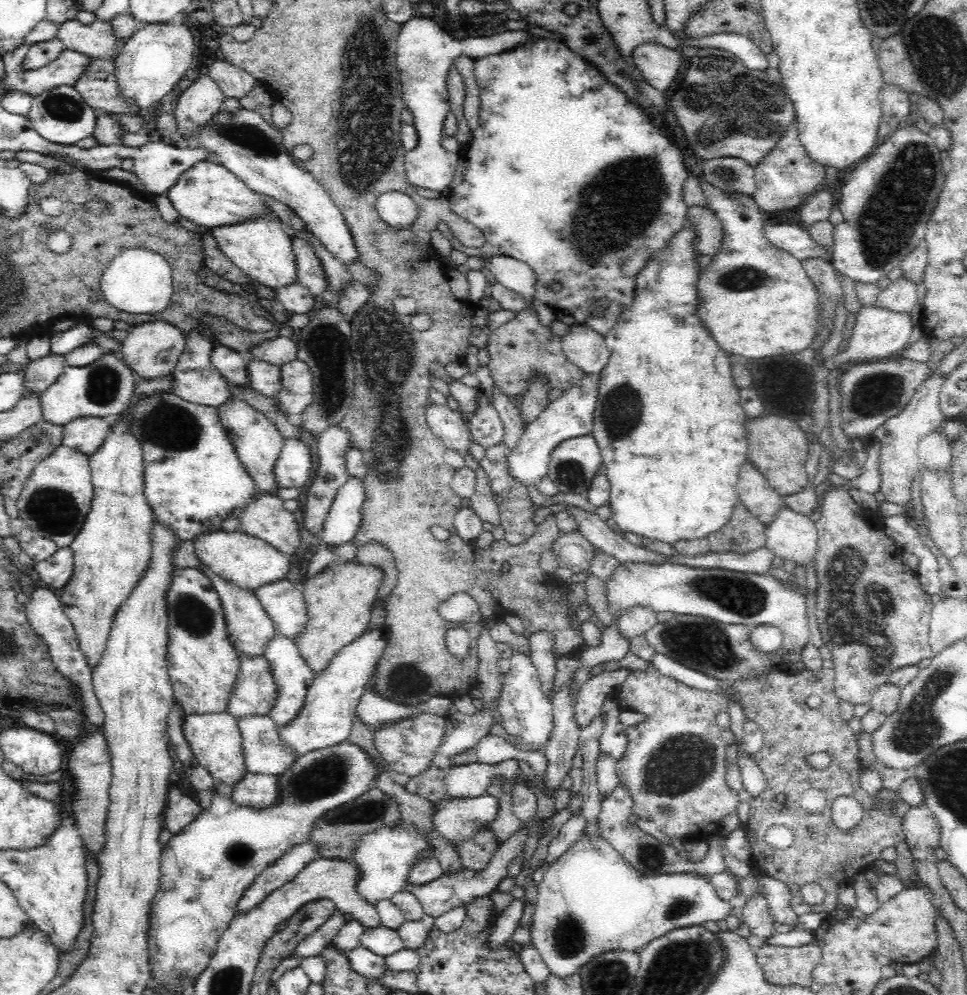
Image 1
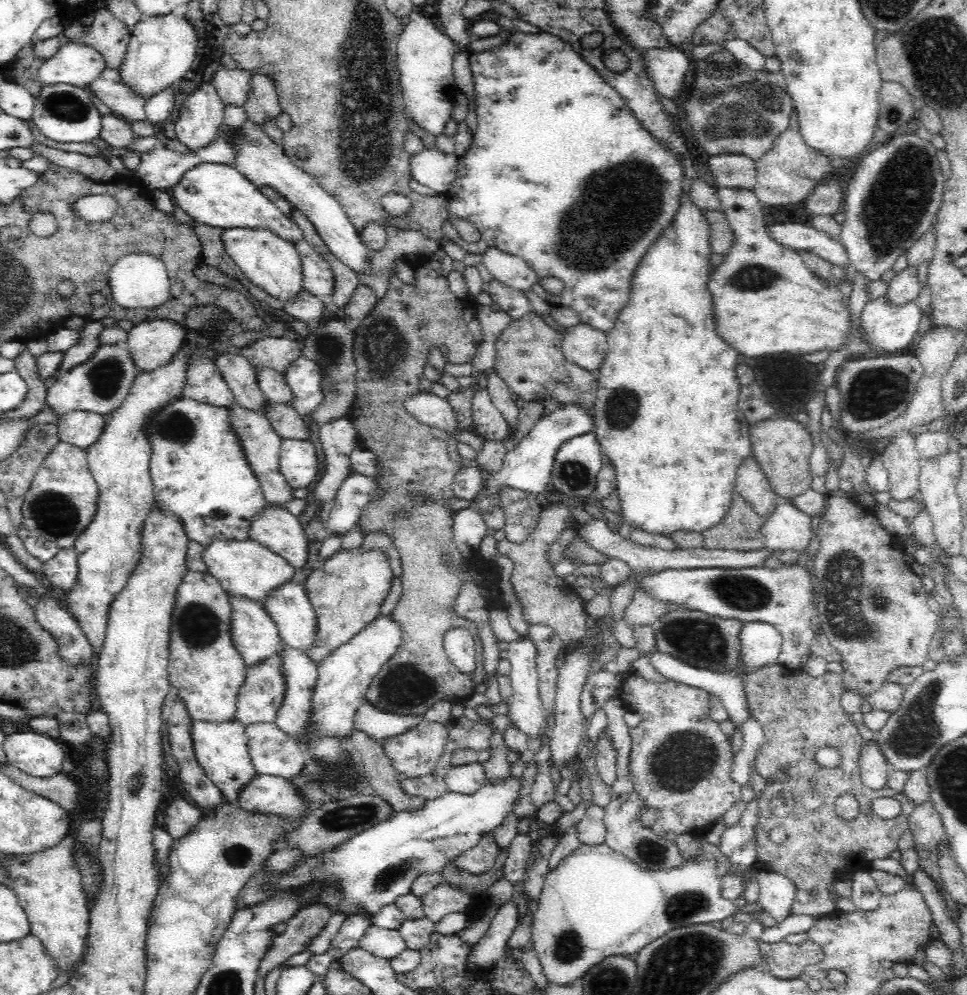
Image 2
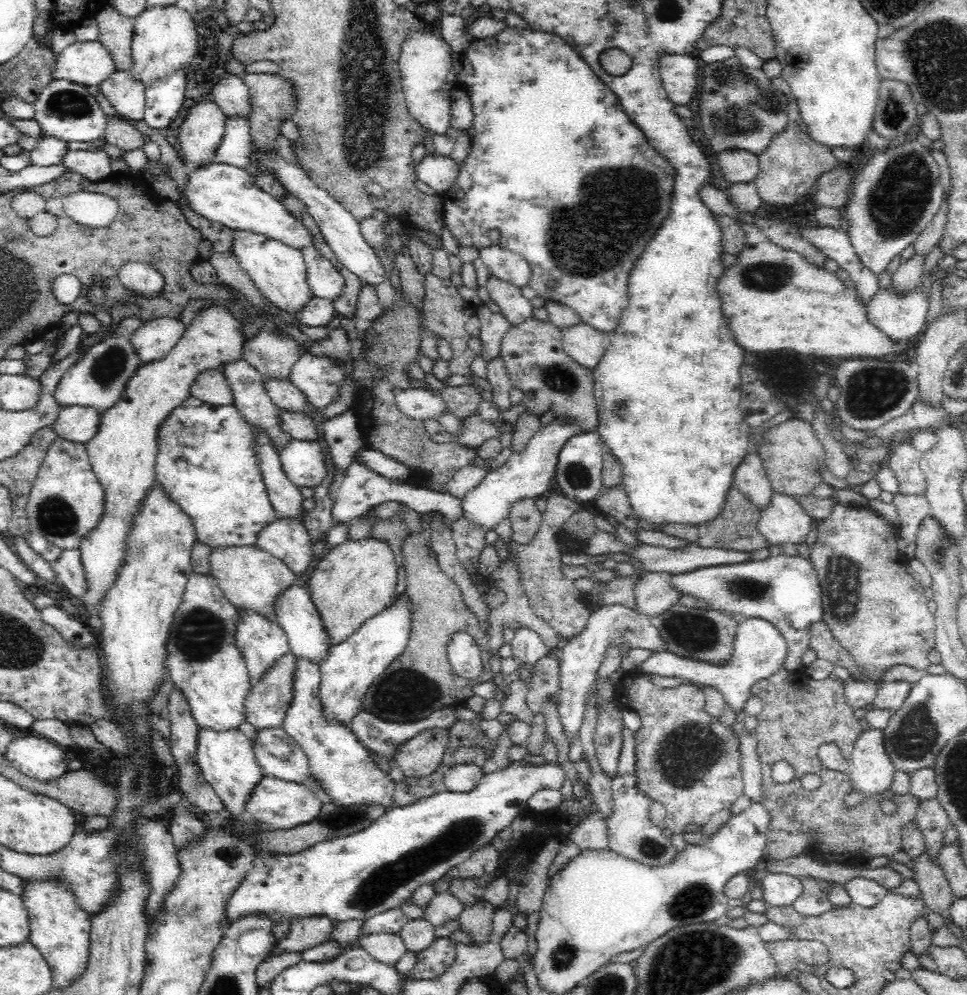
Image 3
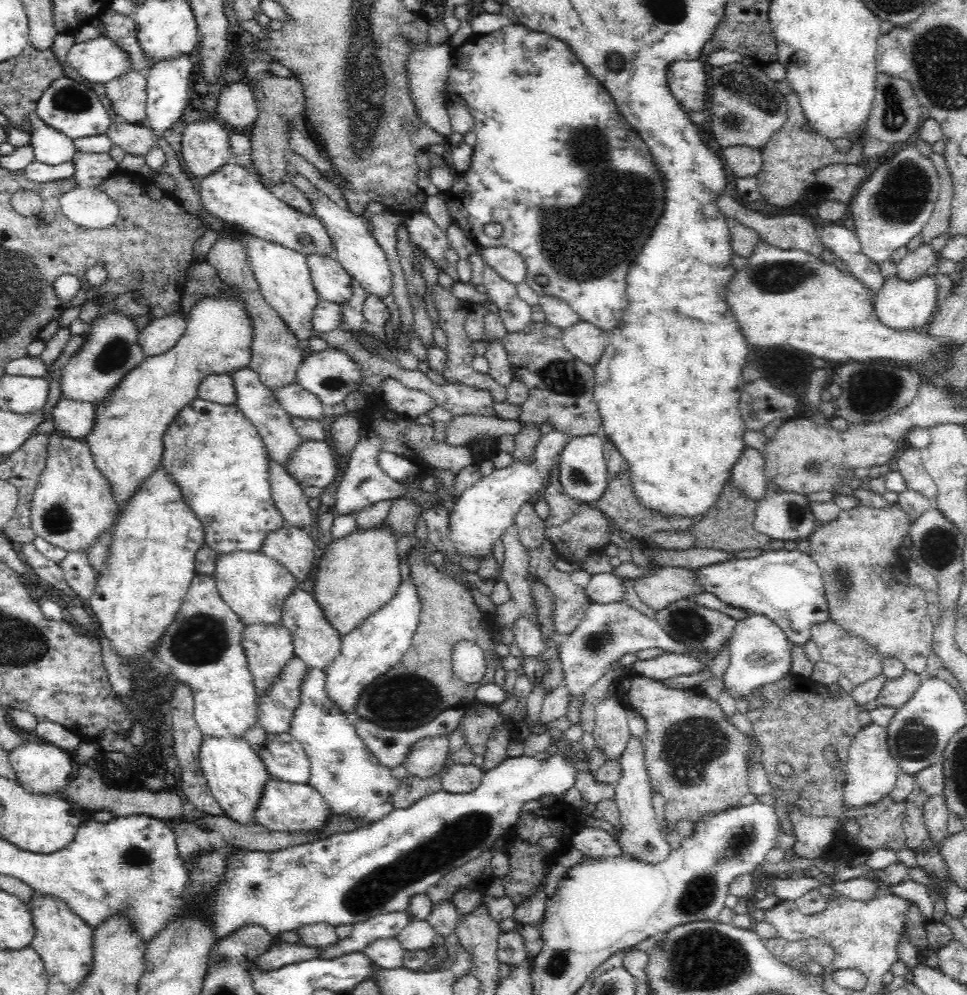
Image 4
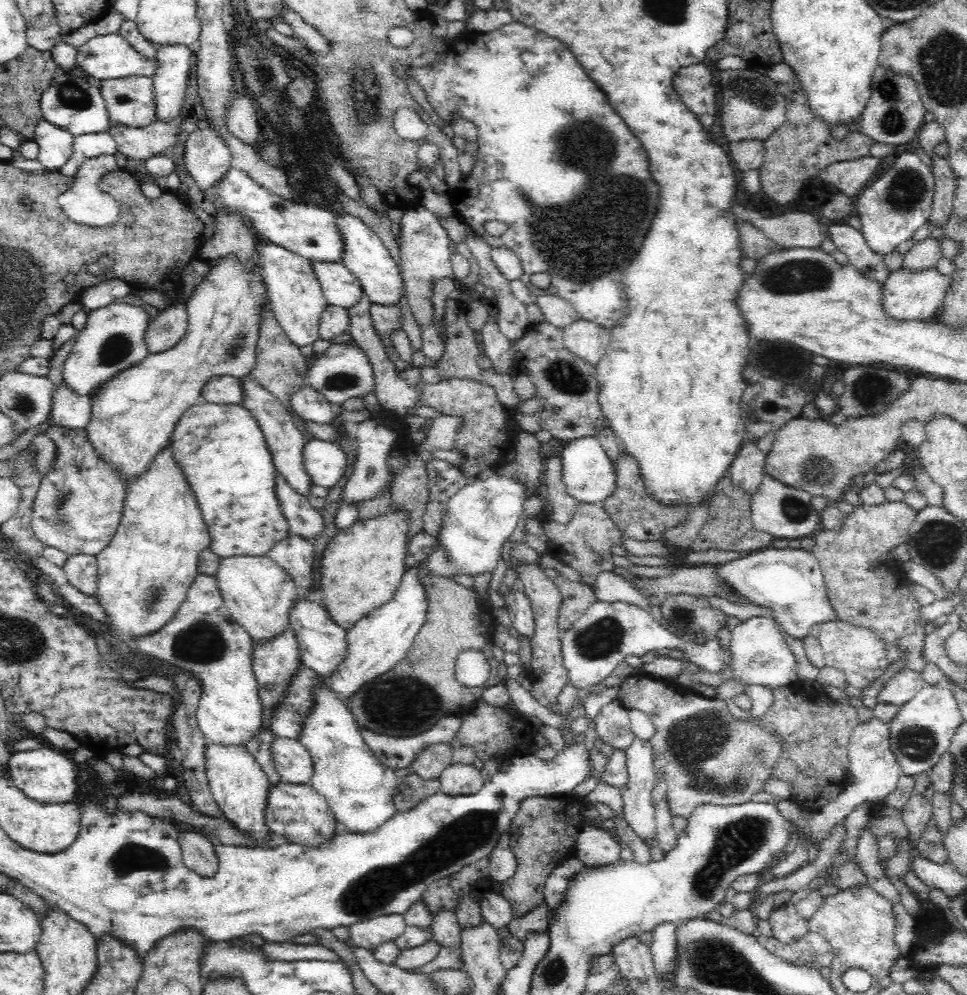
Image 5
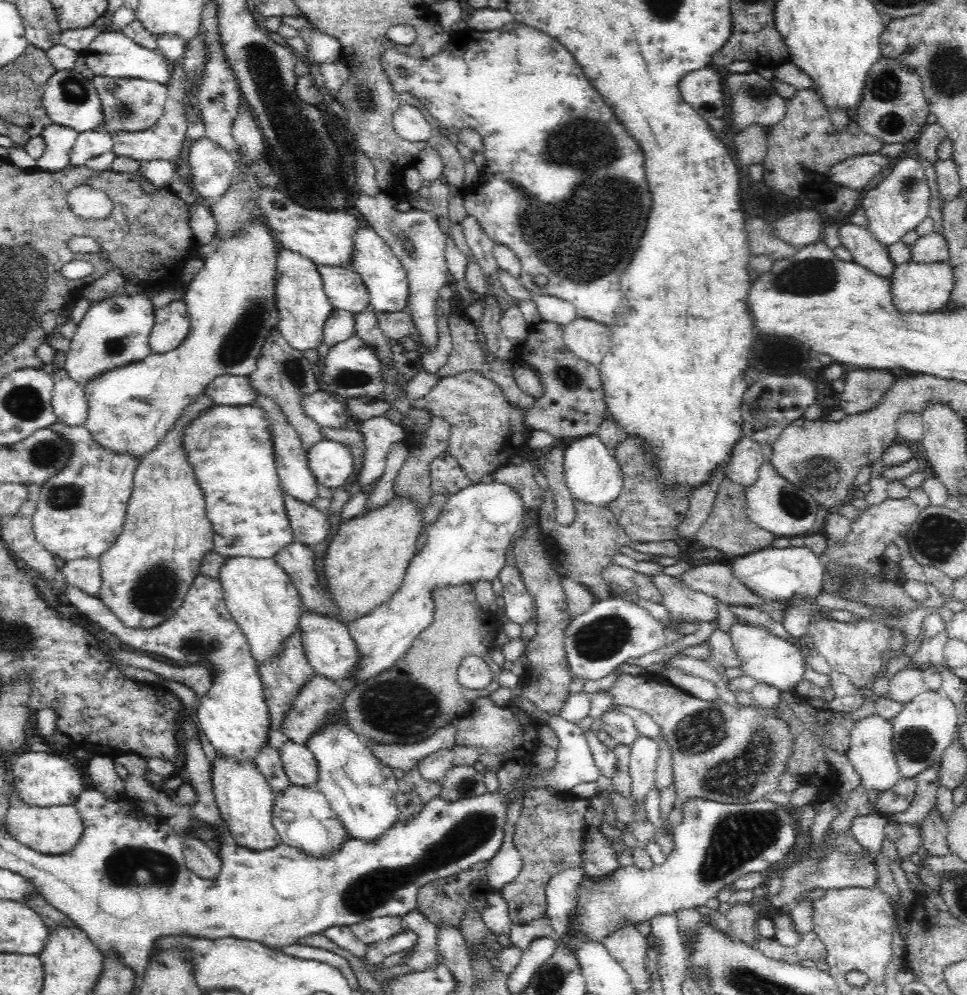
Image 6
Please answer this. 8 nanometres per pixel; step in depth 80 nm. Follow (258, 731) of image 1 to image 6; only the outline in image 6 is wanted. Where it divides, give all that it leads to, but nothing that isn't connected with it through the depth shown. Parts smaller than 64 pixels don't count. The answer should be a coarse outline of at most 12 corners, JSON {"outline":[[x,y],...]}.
{"outline":[[305,745],[277,752],[290,785],[314,787],[318,766]]}

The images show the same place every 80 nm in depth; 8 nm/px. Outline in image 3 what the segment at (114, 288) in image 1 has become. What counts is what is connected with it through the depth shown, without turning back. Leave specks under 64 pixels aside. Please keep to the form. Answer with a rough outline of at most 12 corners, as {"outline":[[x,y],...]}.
{"outline":[[148,262],[116,270],[125,300],[160,298],[166,282]]}

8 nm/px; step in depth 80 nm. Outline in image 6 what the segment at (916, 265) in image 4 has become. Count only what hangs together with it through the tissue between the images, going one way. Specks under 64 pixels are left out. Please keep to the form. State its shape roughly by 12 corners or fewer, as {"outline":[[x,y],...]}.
{"outline":[[935,231],[919,236],[910,263],[946,263],[949,248]]}

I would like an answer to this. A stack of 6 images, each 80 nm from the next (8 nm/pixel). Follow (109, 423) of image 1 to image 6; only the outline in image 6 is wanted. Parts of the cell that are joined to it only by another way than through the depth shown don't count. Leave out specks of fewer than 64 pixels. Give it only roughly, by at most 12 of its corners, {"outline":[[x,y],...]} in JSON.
{"outline":[[62,368],[52,374],[51,405],[66,426],[88,418],[85,390]]}

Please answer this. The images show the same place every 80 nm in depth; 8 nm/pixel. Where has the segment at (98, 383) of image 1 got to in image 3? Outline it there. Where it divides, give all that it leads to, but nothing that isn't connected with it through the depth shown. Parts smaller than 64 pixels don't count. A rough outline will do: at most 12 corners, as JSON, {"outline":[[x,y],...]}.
{"outline":[[131,332],[88,348],[54,386],[60,408],[101,414],[140,367]]}

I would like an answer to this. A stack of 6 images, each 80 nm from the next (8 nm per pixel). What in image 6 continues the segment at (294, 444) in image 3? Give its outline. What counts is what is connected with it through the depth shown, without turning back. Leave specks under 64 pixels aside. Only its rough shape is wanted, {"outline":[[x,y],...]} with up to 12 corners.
{"outline":[[322,439],[306,450],[317,484],[338,488],[353,473],[348,446]]}

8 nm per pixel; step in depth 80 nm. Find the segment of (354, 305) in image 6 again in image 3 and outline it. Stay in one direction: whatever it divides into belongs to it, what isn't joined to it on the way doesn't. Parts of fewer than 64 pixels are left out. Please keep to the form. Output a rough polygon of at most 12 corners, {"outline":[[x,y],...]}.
{"outline":[[313,246],[302,247],[312,296],[329,301],[344,288],[336,268]]}

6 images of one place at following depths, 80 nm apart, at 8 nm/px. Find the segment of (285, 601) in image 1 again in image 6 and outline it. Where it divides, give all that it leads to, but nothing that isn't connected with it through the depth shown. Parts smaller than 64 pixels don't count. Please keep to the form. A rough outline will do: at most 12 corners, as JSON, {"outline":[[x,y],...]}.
{"outline":[[302,606],[296,630],[306,660],[334,682],[357,652],[347,625]]}

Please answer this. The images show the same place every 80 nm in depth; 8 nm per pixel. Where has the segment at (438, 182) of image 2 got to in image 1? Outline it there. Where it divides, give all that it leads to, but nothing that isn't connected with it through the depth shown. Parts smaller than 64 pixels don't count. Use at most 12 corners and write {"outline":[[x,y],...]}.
{"outline":[[410,18],[395,42],[418,145],[405,179],[448,189],[460,161],[446,81],[472,61],[536,43],[528,31],[458,40],[432,18]]}

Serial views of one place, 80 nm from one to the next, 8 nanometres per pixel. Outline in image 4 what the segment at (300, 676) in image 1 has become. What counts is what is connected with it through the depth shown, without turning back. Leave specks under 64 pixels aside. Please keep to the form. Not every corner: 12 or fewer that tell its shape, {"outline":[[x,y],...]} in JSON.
{"outline":[[306,666],[289,734],[308,784],[336,813],[373,823],[399,781]]}

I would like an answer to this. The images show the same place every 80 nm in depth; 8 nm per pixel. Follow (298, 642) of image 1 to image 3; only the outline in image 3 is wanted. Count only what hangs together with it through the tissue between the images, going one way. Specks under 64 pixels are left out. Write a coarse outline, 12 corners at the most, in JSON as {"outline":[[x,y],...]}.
{"outline":[[347,540],[307,589],[330,647],[392,604],[388,545]]}

